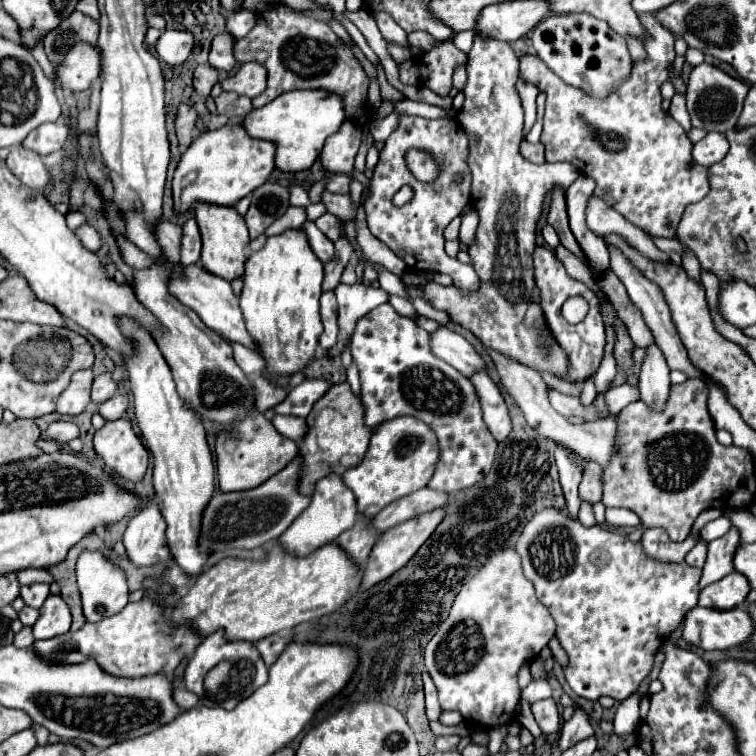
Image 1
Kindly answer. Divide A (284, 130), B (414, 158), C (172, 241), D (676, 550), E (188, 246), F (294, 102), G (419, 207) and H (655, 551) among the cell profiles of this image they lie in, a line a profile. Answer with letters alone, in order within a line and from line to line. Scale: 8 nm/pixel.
A F
B
C
D H
E
G

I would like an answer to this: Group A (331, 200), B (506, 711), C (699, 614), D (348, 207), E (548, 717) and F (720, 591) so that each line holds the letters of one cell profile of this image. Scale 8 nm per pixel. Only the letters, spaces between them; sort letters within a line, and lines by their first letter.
A D
B
C
E
F

